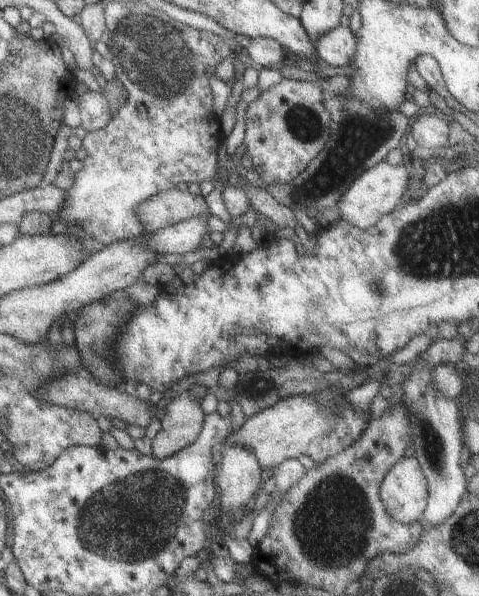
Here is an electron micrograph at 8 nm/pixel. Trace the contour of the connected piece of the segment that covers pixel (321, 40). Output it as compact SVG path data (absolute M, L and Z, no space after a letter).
M340 24L317 36L314 49L323 65L348 65L356 49L356 37L349 28Z

